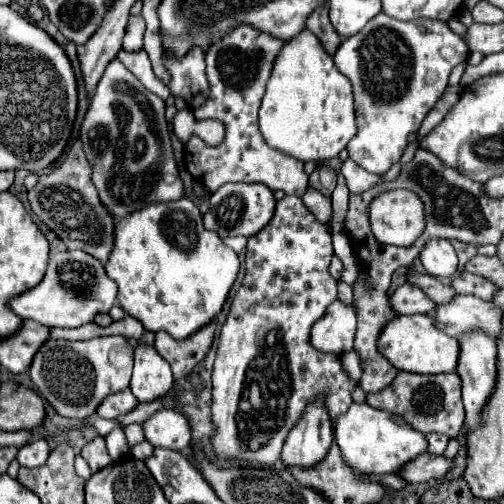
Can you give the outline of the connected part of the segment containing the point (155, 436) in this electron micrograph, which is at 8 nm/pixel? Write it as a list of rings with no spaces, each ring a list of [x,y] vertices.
[[[163,409],[143,423],[145,439],[153,447],[185,451],[191,445],[191,427],[175,409]]]

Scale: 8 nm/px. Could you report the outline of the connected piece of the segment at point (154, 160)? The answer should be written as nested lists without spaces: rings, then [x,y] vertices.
[[[113,59],[105,67],[81,125],[81,141],[93,167],[91,179],[99,199],[117,221],[151,201],[175,201],[183,197],[183,181],[177,173],[167,131],[165,103],[147,91],[119,59]]]

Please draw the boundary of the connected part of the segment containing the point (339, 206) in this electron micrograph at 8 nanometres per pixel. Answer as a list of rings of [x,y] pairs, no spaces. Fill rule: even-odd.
[[[339,171],[337,177],[339,177],[339,181],[337,181],[337,187],[335,187],[333,195],[331,195],[331,199],[333,199],[333,225],[331,225],[331,231],[333,233],[341,231],[341,221],[345,217],[345,213],[347,213],[347,201],[349,201],[349,189],[347,189],[343,173]]]

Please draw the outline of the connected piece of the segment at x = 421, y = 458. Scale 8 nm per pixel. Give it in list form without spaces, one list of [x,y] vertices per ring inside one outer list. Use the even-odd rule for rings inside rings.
[[[417,455],[417,459],[411,459],[403,471],[399,471],[399,477],[407,483],[425,483],[429,479],[443,477],[453,467],[451,459],[437,457],[437,455]]]

